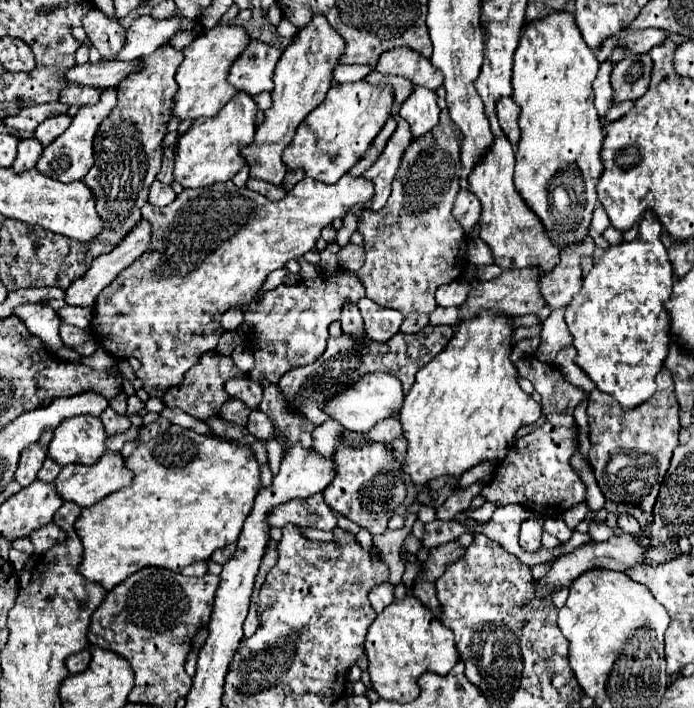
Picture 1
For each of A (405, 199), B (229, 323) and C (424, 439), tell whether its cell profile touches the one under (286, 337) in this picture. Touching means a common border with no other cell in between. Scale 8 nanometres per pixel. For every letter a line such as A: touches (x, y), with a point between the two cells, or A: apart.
A: touches (361, 283)
B: touches (242, 316)
C: apart

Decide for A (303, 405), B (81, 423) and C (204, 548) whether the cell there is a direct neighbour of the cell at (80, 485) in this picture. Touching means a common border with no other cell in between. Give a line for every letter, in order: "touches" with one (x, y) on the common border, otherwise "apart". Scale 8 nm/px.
A: apart
B: touches (82, 463)
C: touches (114, 491)

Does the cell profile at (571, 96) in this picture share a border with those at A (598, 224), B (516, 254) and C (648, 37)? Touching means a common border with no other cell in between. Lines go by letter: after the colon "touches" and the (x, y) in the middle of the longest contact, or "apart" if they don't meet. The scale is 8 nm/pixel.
A: touches (592, 217)
B: touches (529, 206)
C: touches (596, 58)

